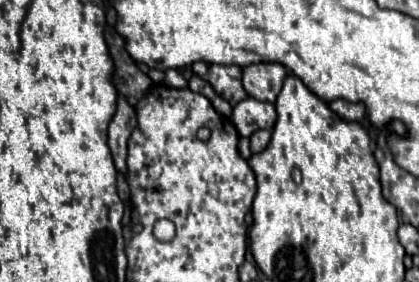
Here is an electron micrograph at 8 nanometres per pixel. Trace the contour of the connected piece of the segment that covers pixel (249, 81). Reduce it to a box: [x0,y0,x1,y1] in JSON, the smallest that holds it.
[242,62,288,102]

